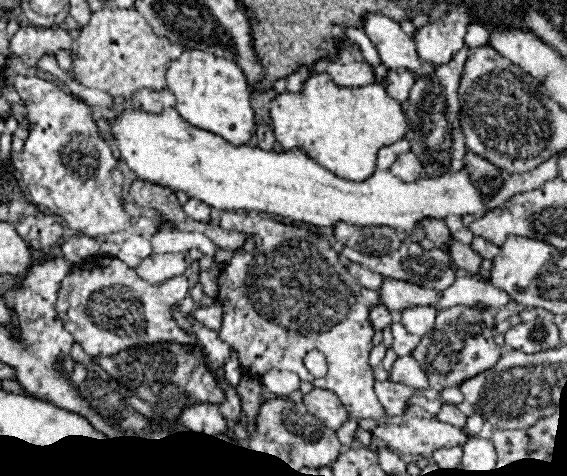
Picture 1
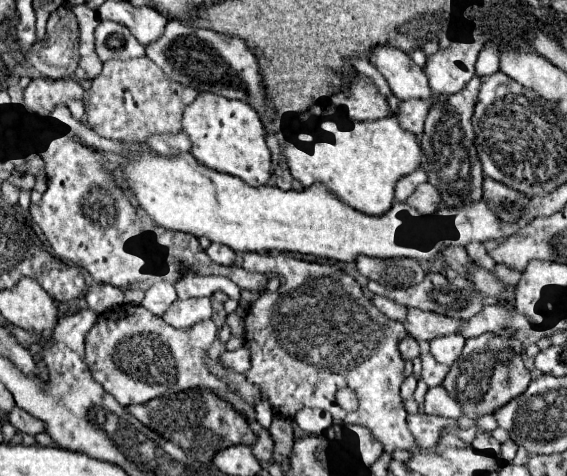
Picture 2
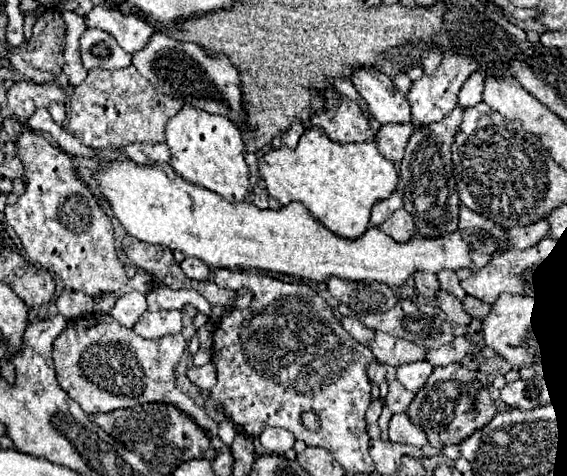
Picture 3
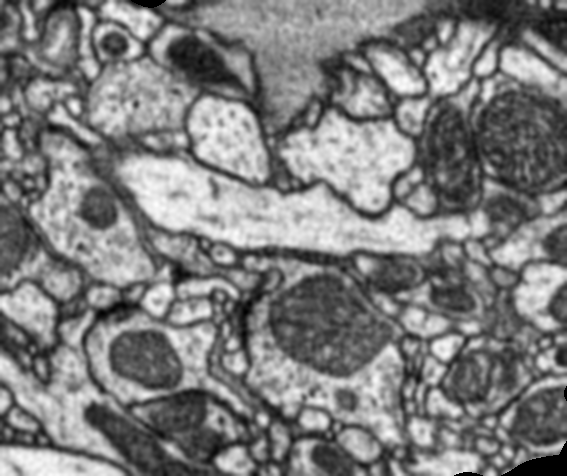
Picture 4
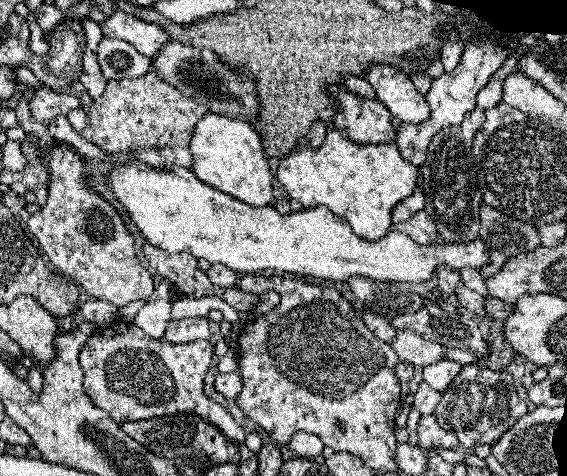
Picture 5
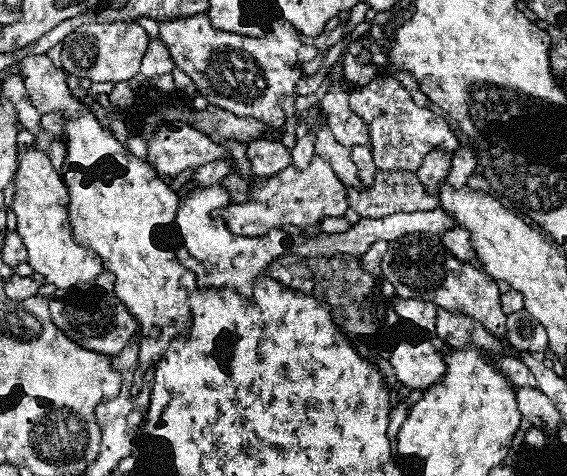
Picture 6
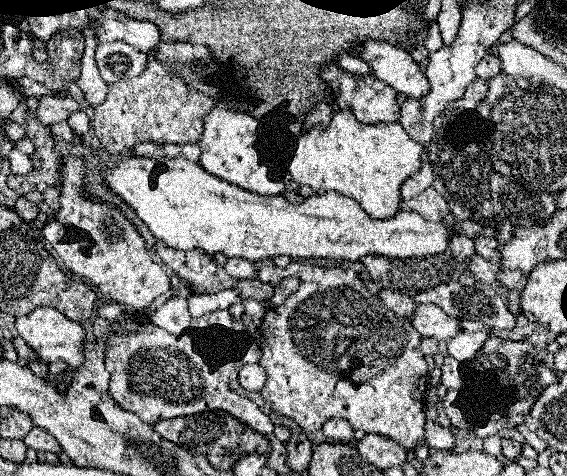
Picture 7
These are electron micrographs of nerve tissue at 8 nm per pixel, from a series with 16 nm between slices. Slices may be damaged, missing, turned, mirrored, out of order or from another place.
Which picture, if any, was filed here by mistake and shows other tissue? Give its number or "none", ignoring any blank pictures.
6

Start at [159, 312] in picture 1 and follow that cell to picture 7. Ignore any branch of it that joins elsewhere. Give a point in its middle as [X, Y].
[162, 378]

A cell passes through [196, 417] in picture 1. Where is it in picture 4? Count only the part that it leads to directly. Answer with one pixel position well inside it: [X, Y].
[236, 461]

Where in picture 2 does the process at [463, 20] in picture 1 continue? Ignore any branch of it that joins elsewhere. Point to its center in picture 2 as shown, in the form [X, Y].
[449, 72]

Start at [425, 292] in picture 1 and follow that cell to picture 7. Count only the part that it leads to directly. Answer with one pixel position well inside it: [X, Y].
[430, 321]

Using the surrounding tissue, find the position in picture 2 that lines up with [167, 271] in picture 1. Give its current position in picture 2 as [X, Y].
[193, 316]

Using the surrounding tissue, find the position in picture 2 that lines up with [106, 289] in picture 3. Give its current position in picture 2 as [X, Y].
[134, 280]

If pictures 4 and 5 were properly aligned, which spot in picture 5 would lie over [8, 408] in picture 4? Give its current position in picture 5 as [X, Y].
[1, 420]

